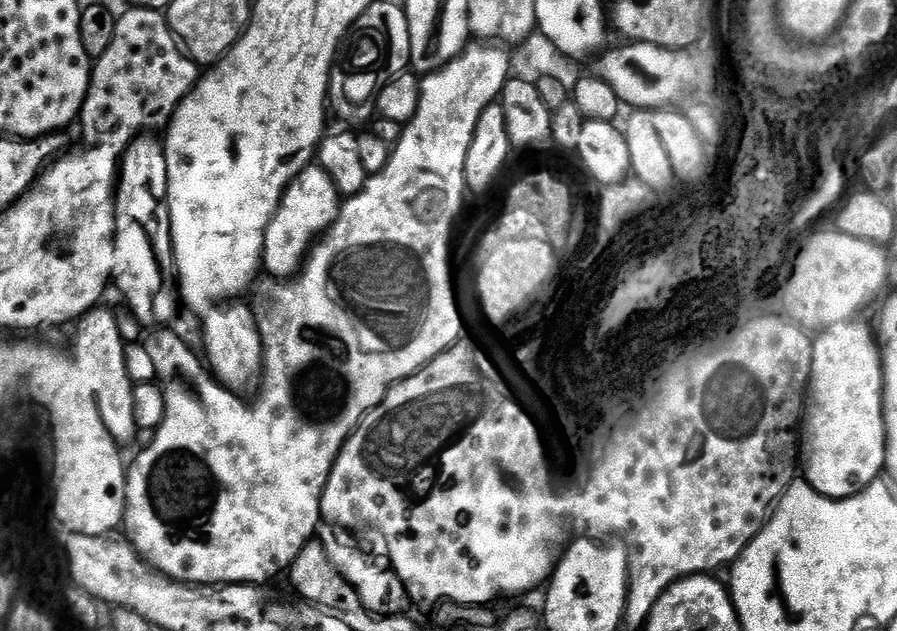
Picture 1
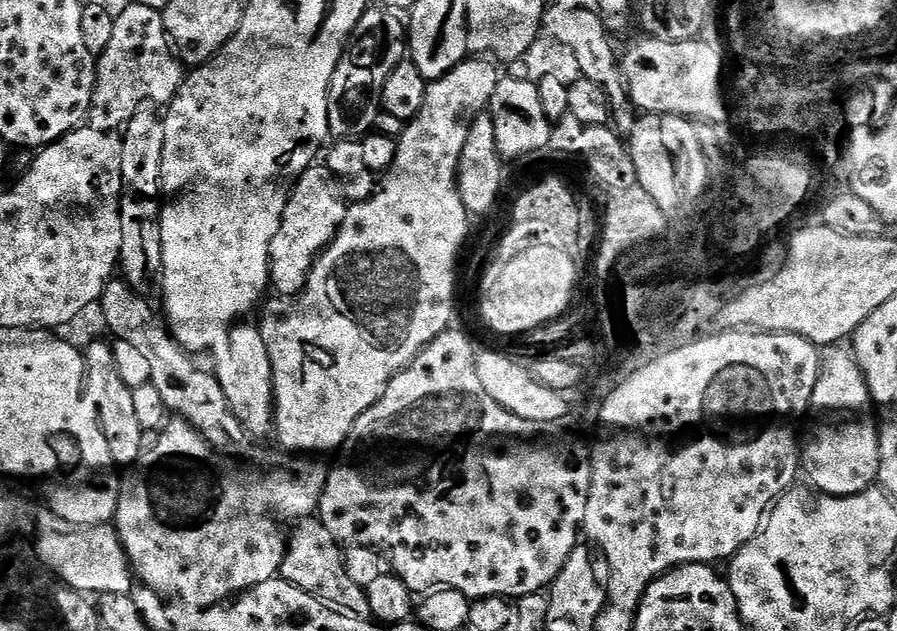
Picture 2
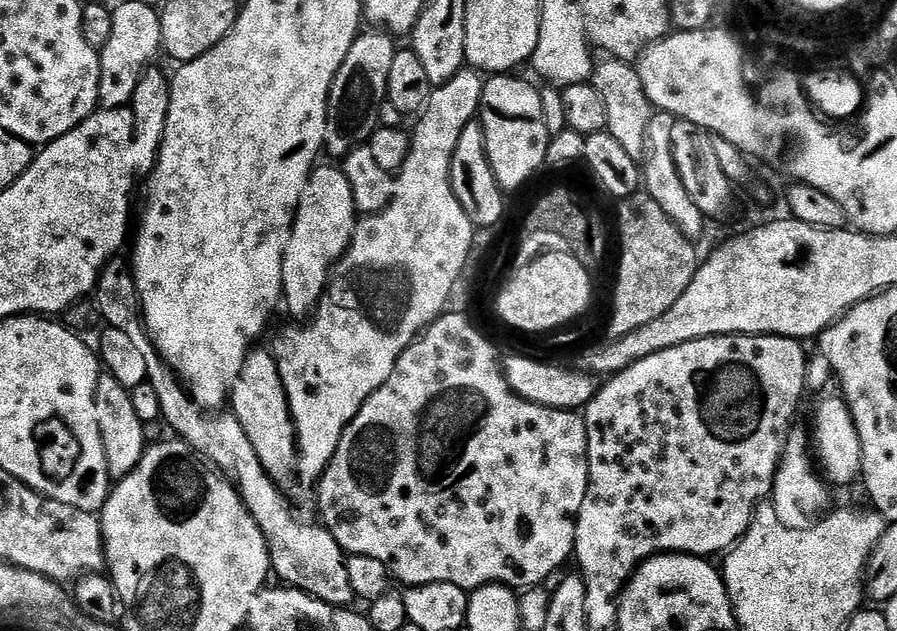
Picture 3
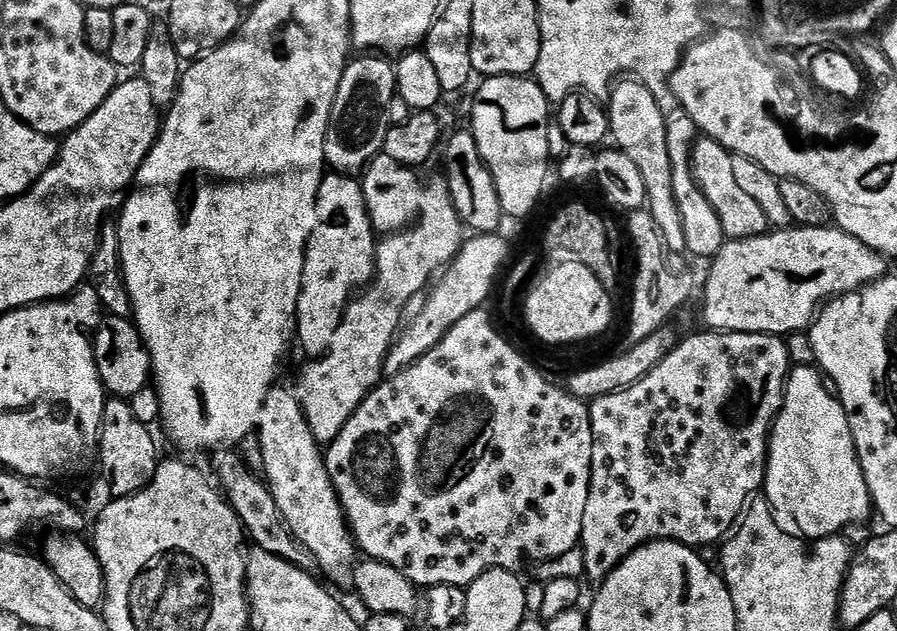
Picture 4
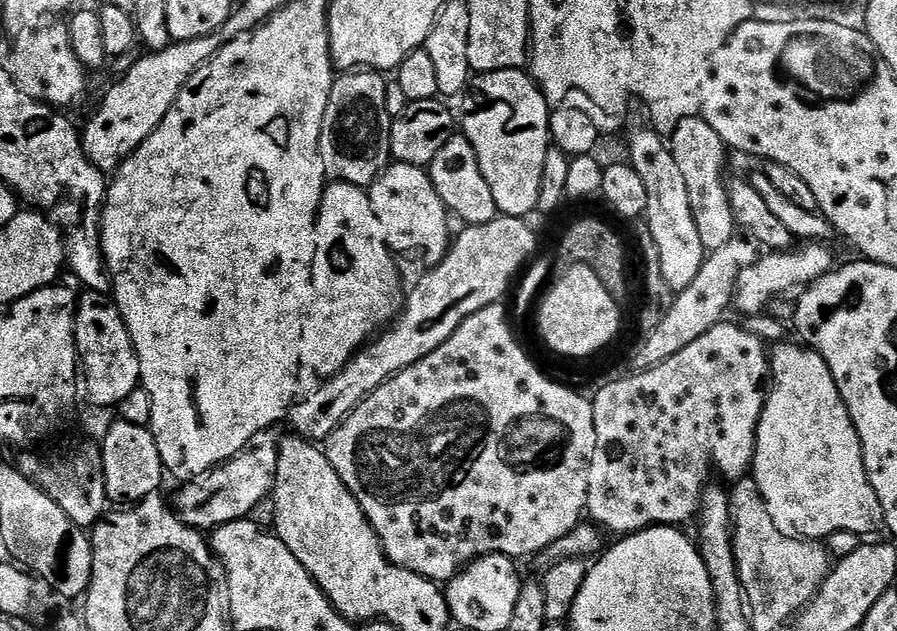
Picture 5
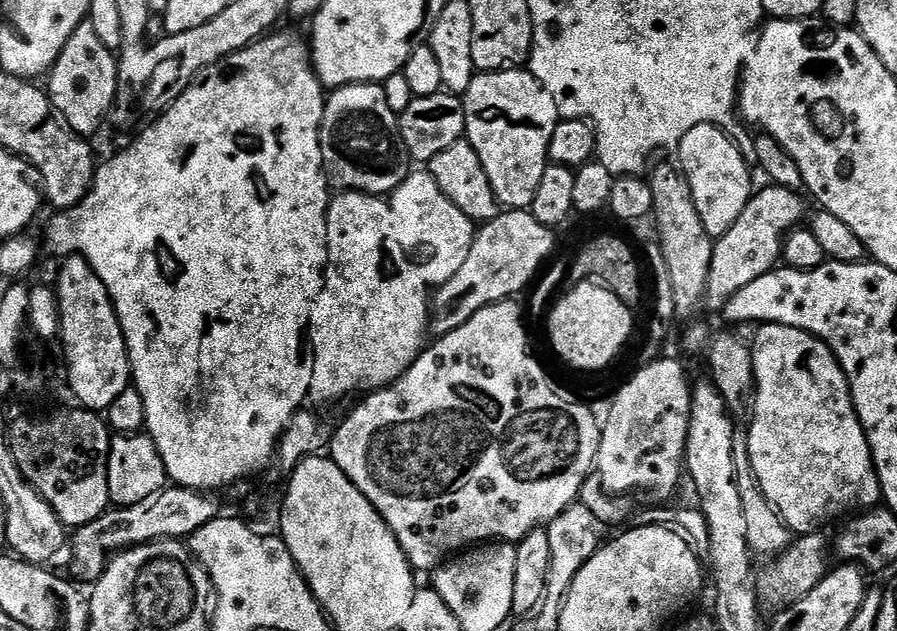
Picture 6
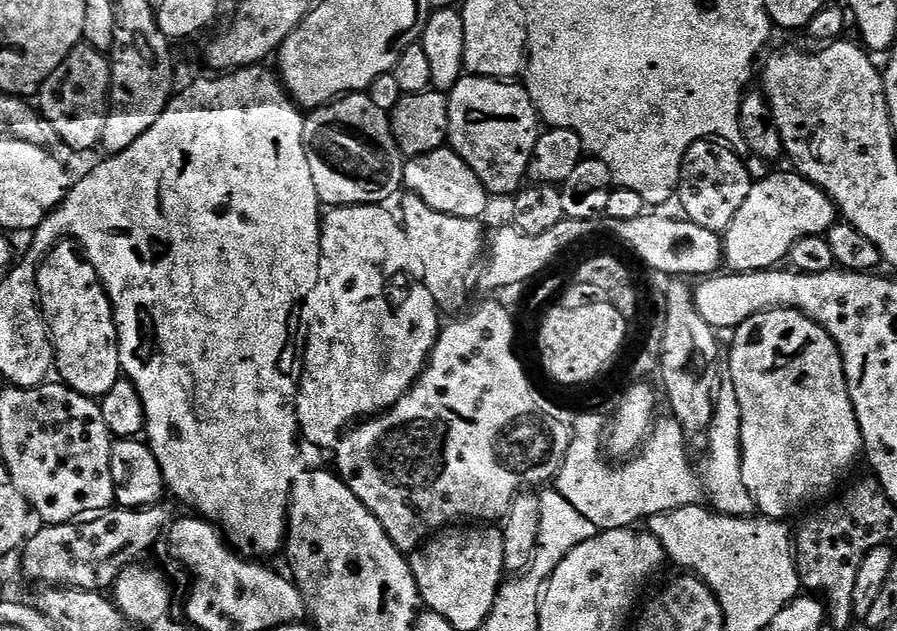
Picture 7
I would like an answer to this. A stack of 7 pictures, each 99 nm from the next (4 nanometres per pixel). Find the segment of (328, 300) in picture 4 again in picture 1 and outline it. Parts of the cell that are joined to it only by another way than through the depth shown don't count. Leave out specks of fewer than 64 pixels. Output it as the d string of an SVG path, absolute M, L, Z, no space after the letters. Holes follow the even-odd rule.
M303 168L288 185L264 235L263 271L272 278L294 276L300 270L302 261L307 257L317 237L327 232L336 221L341 203L340 193L323 168Z

